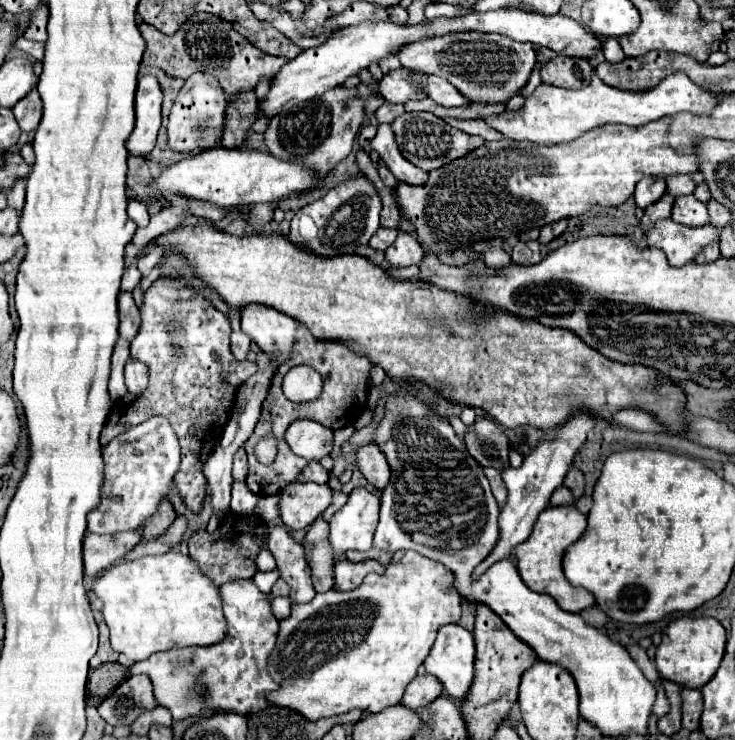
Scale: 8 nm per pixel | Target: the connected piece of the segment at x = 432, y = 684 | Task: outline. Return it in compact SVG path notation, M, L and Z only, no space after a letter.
M425 674L425 676L417 676L405 690L405 696L403 696L403 702L407 708L411 710L419 710L423 706L429 706L437 696L441 696L443 692L443 684L431 676L431 674Z

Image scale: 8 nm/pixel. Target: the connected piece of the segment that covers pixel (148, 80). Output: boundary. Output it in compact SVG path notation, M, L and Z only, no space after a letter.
M143 76L135 94L135 128L127 138L127 150L133 156L147 158L155 148L157 130L161 126L163 92L155 76Z

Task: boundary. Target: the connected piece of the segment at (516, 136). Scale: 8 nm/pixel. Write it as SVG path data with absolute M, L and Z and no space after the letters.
M681 72L667 76L659 86L645 92L617 90L597 78L597 82L591 82L591 86L585 86L581 90L565 90L565 88L541 84L529 98L525 98L525 104L519 110L505 110L503 114L491 114L491 116L485 116L483 120L509 140L559 144L559 142L571 142L579 138L581 134L609 122L627 124L627 126L643 126L651 120L659 120L663 116L677 114L677 112L707 114L717 106L717 100L719 98L715 94L693 84Z

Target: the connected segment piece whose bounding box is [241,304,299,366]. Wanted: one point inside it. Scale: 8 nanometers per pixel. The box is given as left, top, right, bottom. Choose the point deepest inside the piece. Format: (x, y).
(273, 331)

